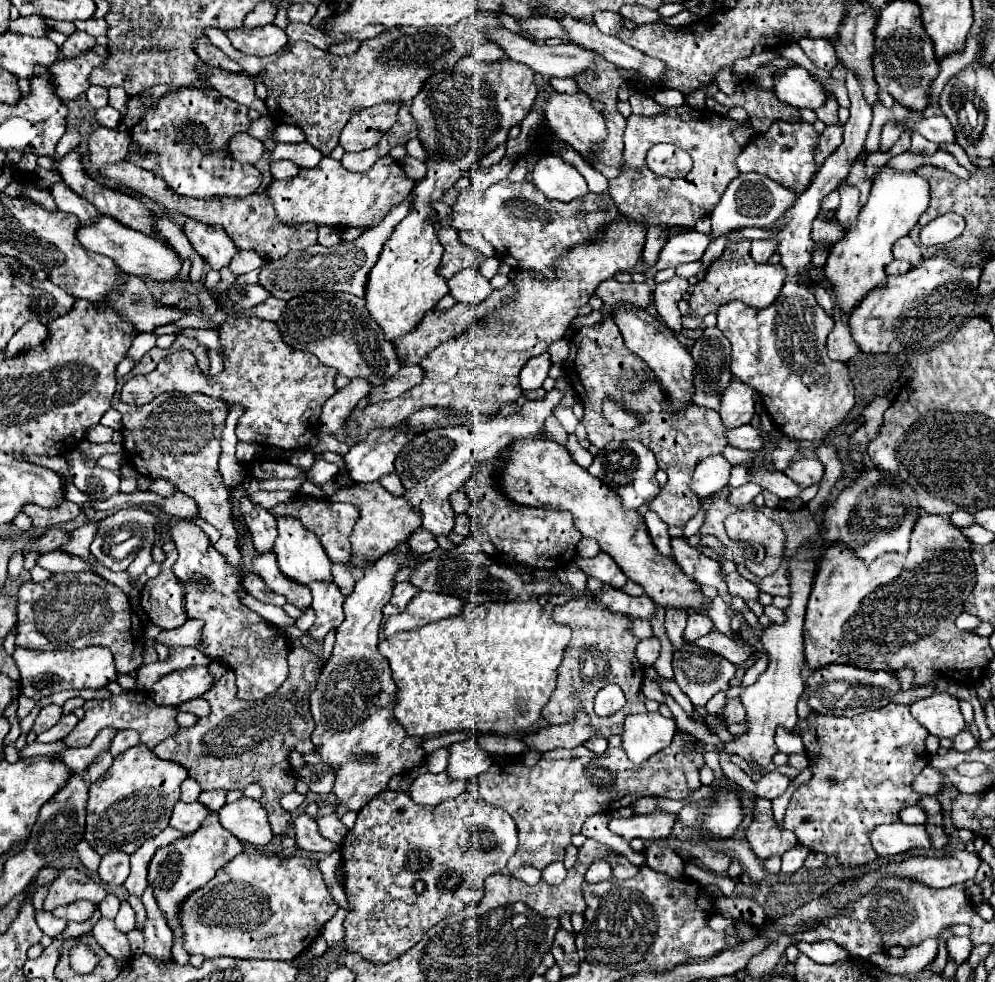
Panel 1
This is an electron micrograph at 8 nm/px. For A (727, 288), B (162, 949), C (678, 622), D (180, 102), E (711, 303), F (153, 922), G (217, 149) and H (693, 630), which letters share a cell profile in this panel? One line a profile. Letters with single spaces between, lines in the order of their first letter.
A E
B F
C
D G
H

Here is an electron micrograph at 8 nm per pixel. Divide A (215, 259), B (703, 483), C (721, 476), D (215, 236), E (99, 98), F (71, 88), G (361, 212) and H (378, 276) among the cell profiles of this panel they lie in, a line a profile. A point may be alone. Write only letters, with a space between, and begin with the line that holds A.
A D
B C
E
F
G
H

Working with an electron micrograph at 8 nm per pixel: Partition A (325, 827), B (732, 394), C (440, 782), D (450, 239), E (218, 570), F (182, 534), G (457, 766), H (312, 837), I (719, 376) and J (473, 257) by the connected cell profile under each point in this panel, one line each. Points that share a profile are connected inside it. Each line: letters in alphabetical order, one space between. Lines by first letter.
A
B
C
D J
E F
G
H
I

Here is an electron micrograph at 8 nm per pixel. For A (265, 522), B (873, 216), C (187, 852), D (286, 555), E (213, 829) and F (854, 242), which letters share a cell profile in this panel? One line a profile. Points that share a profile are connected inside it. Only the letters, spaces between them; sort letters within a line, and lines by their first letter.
A
B F
C E
D

